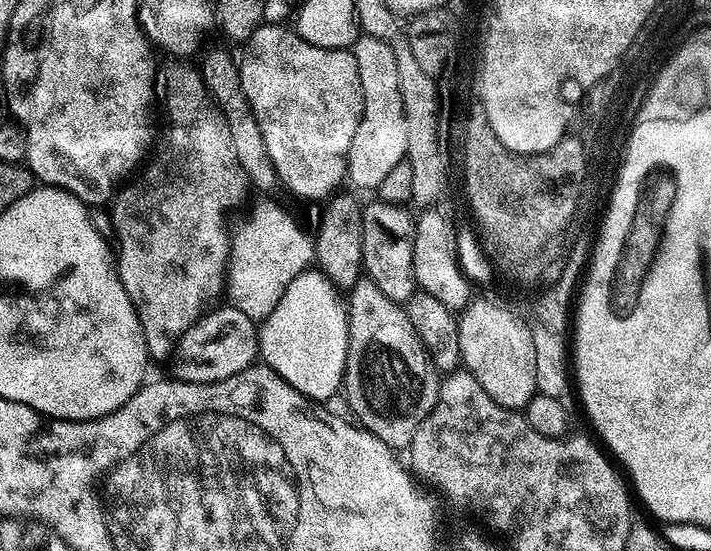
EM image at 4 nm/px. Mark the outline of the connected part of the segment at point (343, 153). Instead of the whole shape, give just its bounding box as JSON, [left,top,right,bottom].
[238,24,364,201]

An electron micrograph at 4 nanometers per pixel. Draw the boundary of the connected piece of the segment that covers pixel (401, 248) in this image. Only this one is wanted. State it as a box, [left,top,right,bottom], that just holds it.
[362,198,418,302]

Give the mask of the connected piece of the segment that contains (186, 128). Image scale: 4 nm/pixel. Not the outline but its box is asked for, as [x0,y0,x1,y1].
[110,64,250,361]

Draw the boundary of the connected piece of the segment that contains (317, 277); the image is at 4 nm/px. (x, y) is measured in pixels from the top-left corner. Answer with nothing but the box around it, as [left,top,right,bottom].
[258,271,348,402]

